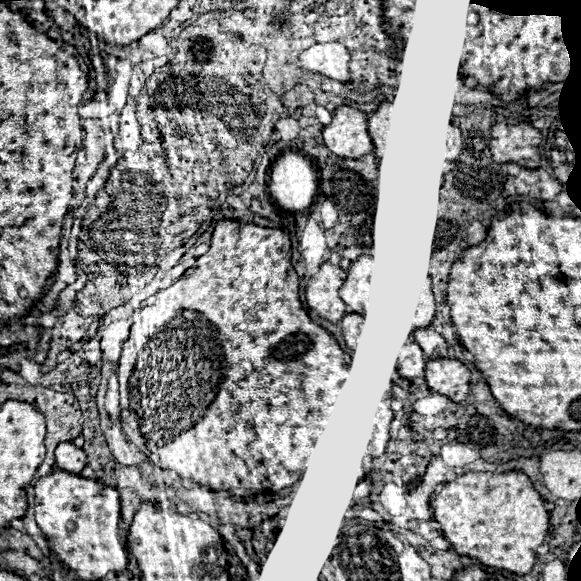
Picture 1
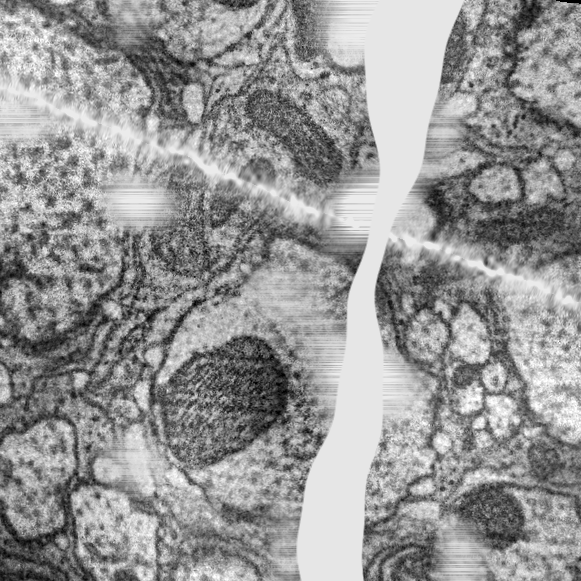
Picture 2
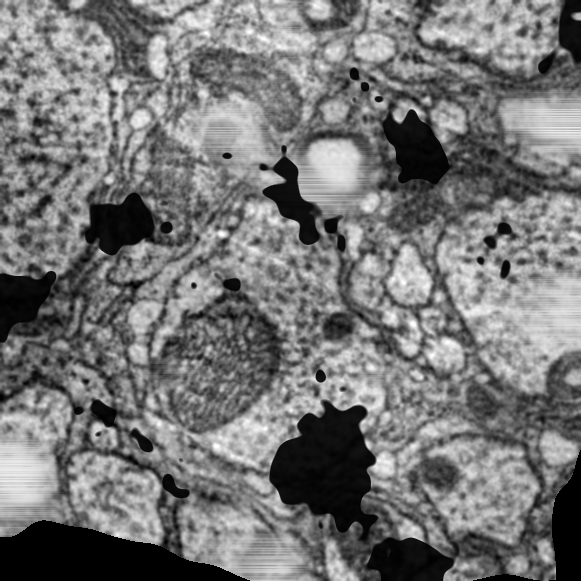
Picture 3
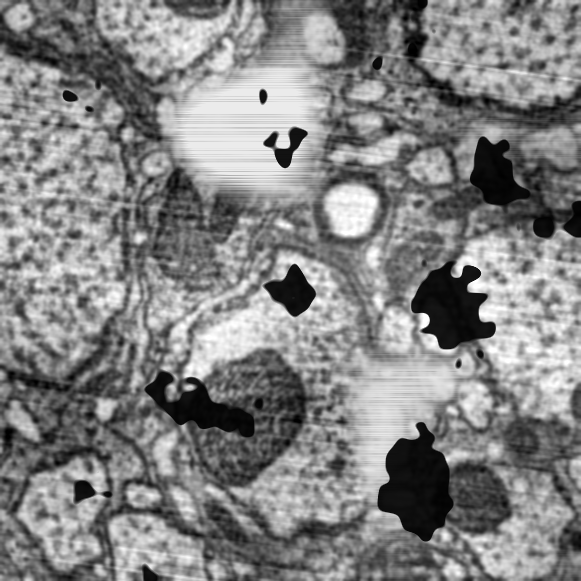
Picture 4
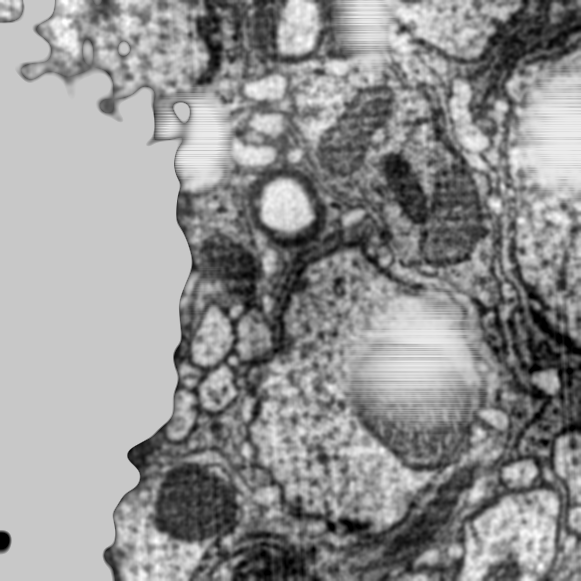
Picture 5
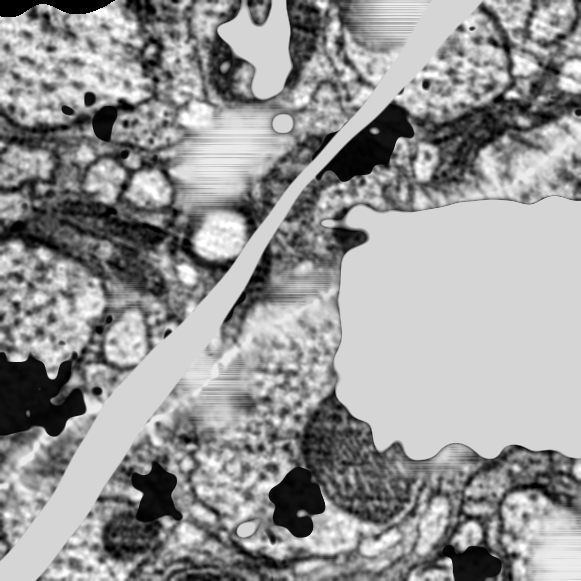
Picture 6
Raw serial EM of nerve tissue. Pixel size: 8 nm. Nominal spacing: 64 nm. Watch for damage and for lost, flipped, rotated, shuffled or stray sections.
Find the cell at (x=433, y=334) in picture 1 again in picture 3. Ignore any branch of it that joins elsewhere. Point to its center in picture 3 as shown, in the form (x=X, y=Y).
(x=433, y=322)

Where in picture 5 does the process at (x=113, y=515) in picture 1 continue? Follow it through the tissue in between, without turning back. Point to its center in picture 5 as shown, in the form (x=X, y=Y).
(x=510, y=547)

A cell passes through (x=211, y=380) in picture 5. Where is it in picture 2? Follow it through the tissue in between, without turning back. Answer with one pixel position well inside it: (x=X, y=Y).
(x=461, y=380)

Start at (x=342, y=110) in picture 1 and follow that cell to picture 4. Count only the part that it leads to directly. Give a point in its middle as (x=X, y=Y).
(x=430, y=167)

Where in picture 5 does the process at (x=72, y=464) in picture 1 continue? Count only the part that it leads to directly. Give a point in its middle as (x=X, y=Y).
(x=522, y=474)

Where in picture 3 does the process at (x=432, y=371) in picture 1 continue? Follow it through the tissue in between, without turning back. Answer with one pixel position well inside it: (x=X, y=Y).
(x=444, y=354)

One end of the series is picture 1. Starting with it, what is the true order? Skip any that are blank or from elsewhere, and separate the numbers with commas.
1, 3, 6, 2, 4, 5

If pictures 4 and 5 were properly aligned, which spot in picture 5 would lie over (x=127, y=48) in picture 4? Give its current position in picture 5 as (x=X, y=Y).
(x=492, y=22)

